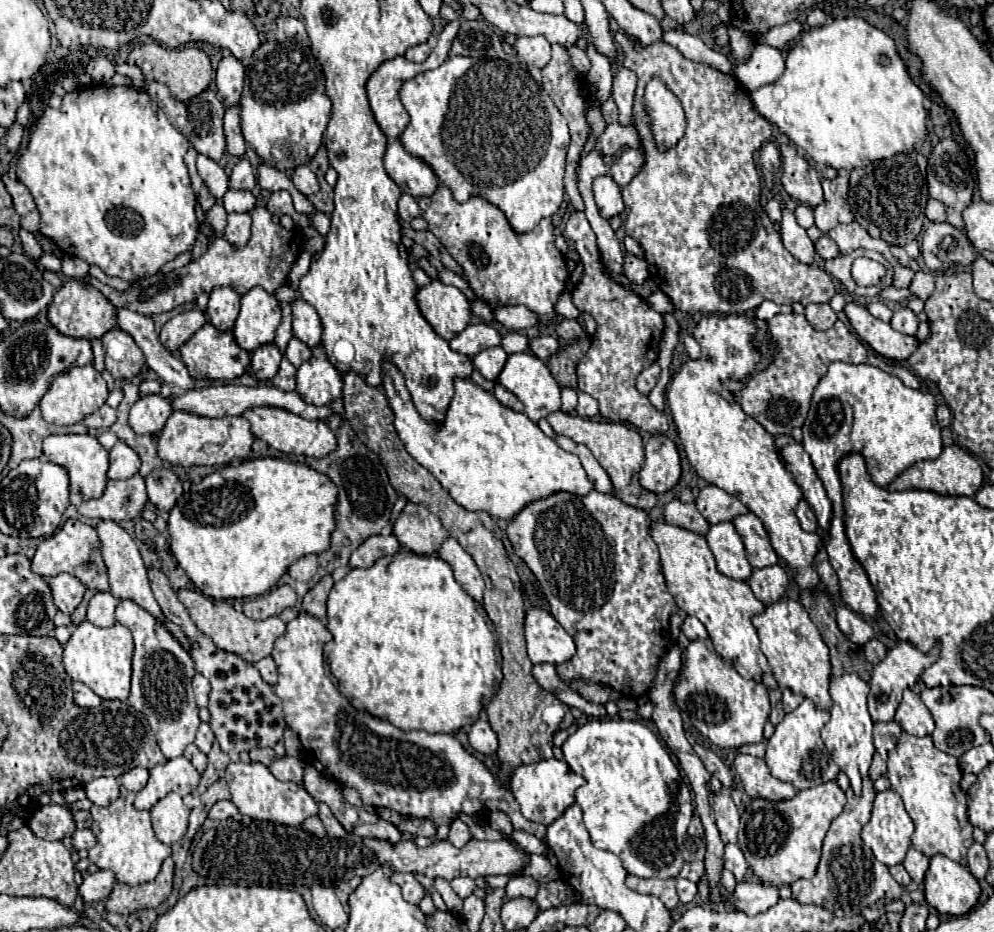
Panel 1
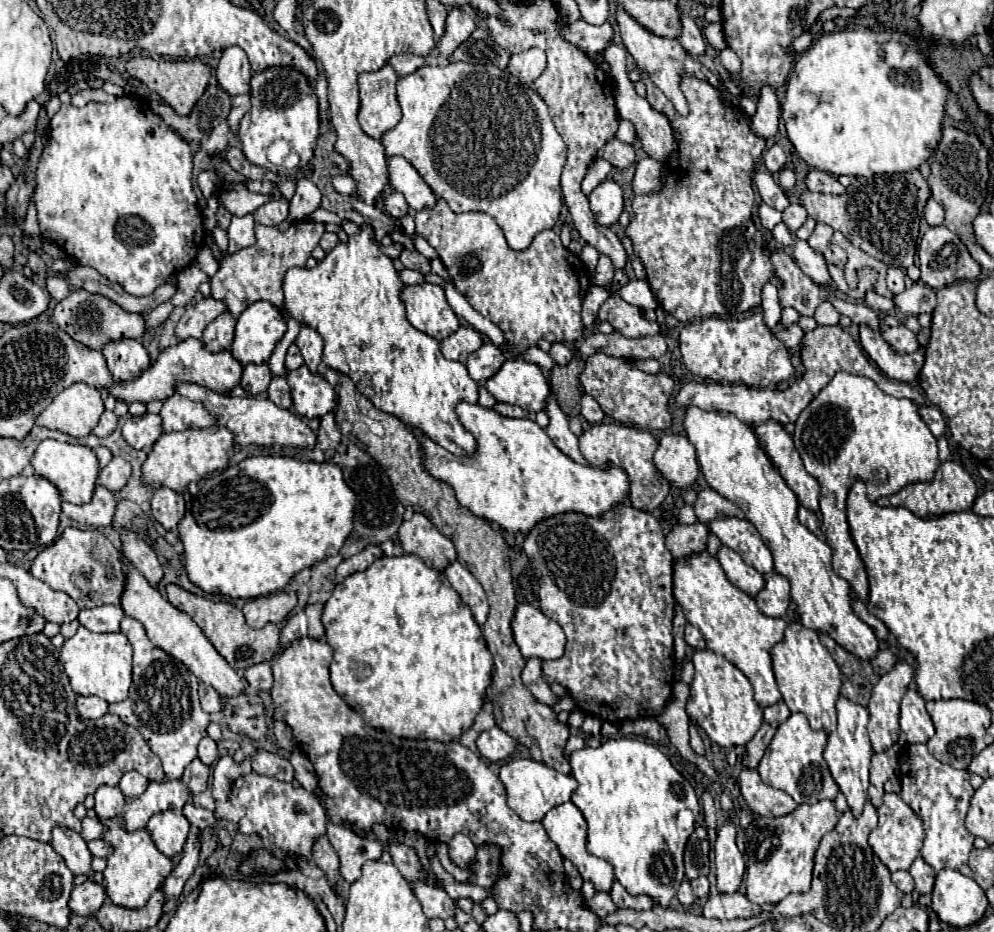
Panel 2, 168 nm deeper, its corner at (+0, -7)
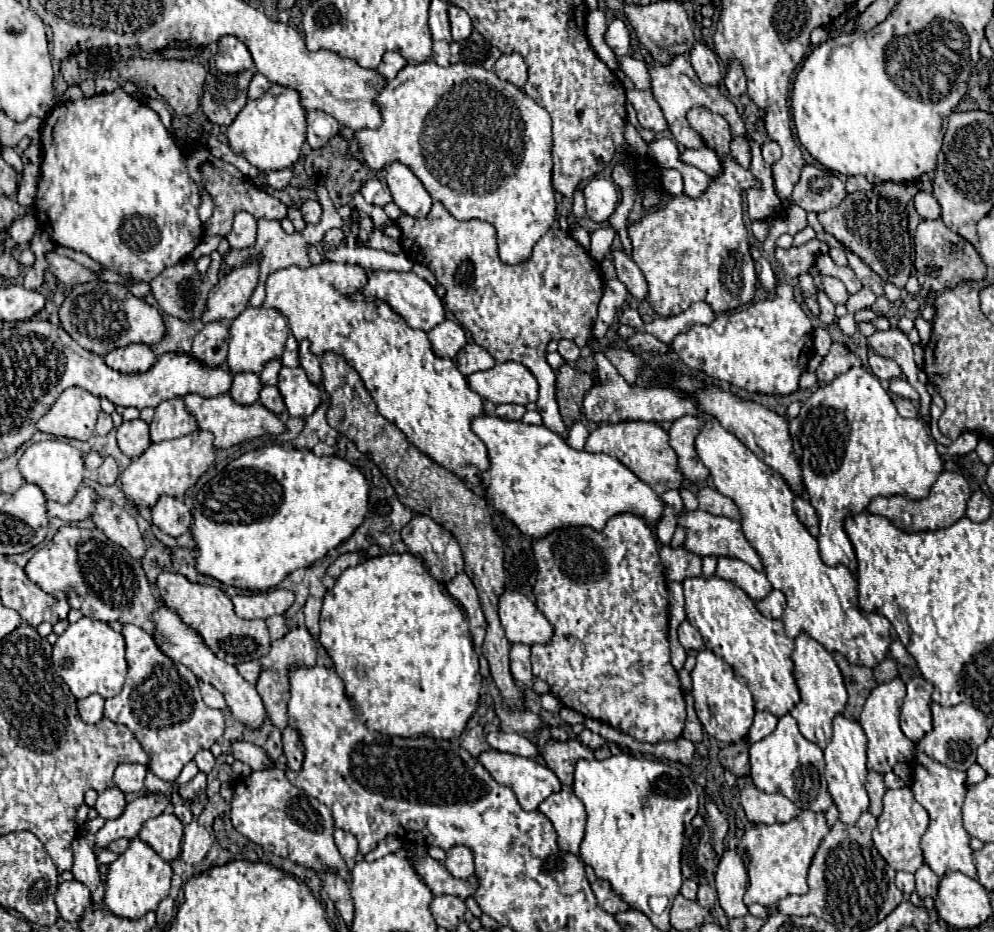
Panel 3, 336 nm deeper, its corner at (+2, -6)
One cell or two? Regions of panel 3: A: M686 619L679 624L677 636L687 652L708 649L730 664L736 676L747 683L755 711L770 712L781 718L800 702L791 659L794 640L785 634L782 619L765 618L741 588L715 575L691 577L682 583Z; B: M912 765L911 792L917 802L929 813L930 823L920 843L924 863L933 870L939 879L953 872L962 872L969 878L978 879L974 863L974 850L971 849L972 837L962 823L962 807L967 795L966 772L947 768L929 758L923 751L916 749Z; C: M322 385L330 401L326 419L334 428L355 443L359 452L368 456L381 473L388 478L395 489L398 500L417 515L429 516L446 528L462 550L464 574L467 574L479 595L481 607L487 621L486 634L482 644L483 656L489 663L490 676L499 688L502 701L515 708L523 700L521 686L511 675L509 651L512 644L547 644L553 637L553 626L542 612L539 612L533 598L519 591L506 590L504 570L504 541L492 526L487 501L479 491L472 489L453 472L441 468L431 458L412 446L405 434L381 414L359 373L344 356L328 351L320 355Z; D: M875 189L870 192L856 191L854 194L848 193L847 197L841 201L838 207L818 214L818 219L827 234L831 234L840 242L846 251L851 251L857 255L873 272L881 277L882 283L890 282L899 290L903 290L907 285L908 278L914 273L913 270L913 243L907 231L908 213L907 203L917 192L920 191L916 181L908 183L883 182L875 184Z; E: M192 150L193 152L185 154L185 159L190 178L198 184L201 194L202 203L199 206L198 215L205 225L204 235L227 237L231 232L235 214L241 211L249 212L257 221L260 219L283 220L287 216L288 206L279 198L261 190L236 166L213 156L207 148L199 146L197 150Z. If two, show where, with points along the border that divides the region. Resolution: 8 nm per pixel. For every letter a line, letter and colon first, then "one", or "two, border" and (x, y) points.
A: two, border (686, 618), (699, 632), (705, 647)
B: one
C: two, border (505, 590), (497, 600), (497, 615), (504, 636), (511, 645)
D: one
E: two, border (198, 185), (206, 192), (212, 202), (211, 214), (203, 220)

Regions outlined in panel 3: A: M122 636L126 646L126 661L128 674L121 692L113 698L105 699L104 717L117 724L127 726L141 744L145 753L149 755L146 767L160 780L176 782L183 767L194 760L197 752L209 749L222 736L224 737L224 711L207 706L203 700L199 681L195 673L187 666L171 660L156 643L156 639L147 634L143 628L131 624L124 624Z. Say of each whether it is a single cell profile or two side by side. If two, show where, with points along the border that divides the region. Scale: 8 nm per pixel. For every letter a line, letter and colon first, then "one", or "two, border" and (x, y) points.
A: one

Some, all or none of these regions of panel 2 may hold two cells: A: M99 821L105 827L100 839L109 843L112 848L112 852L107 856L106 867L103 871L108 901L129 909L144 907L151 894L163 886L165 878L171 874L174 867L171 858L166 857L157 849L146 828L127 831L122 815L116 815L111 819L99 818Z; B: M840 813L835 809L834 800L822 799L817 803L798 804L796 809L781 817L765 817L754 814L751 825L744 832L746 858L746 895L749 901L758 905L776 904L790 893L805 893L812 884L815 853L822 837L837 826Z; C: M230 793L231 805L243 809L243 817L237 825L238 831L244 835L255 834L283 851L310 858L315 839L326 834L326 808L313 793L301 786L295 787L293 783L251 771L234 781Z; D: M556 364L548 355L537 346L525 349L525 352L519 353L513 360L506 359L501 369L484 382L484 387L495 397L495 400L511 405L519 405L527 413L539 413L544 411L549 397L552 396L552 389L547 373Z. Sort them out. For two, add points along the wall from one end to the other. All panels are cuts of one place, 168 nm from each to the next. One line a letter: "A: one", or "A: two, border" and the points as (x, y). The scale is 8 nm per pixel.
A: one
B: one
C: one
D: two, border (516, 358), (534, 362), (546, 373)

